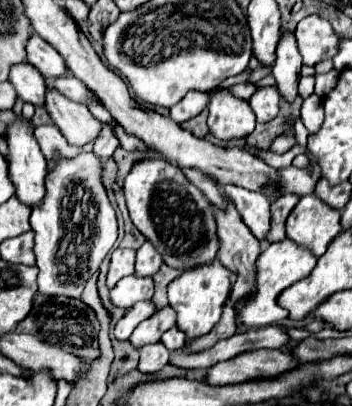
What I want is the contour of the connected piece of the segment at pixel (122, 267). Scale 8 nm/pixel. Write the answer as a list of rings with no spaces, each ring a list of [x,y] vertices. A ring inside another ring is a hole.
[[[114,249],[112,257],[110,257],[110,269],[106,275],[106,285],[108,289],[112,289],[122,277],[132,275],[134,273],[134,249]]]

